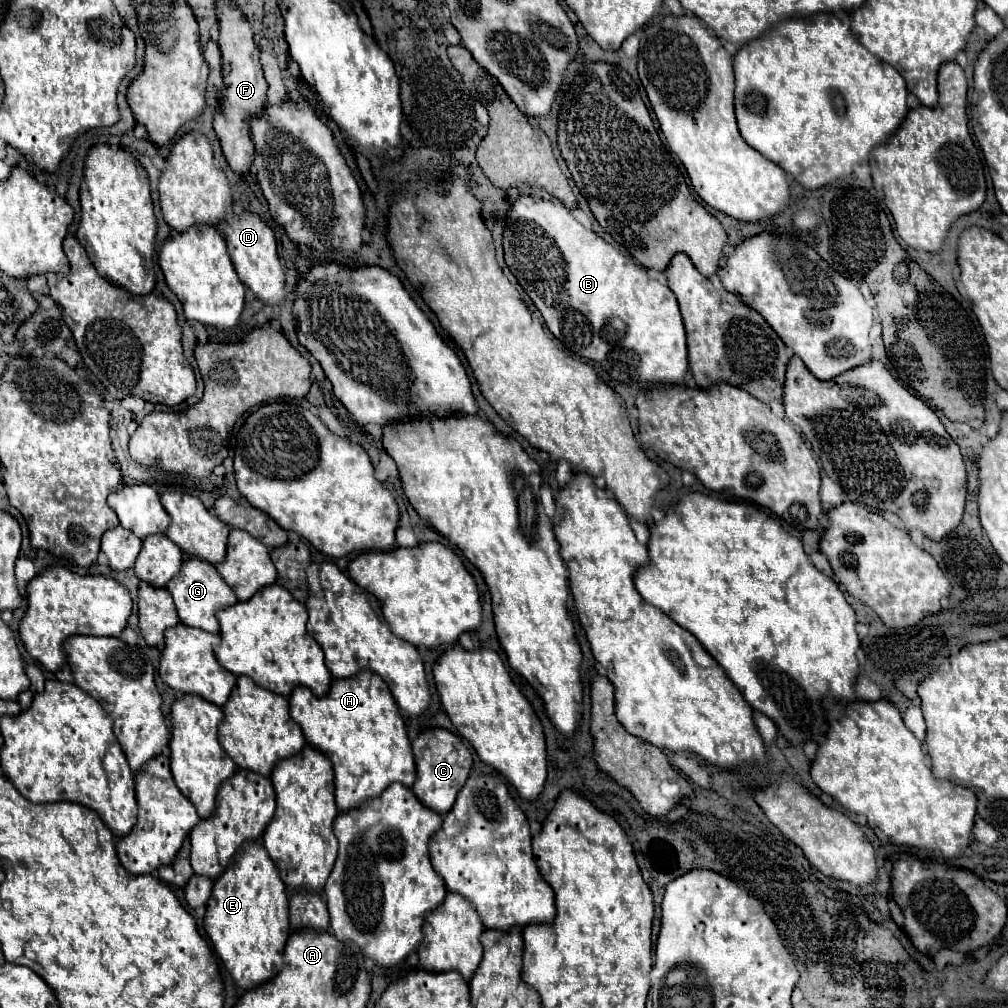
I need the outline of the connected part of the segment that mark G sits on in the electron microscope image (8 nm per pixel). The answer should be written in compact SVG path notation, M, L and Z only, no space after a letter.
M190 557L182 563L182 569L180 573L166 585L166 589L170 591L172 599L174 599L174 605L176 605L176 611L178 611L178 617L184 625L190 625L190 627L198 627L198 629L204 629L208 633L218 633L220 627L218 627L218 619L216 619L216 611L218 607L224 607L224 605L234 605L238 599L232 591L232 587L228 587L224 583L224 579L218 575L216 567L212 563L206 563L198 557Z

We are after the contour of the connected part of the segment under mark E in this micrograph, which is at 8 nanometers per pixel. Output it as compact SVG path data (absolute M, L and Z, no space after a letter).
M244 843L230 867L214 879L204 929L236 985L252 989L278 975L284 965L282 955L290 935L288 895L286 885L262 843Z

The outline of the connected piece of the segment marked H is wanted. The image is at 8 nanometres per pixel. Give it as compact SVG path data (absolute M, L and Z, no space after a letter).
M364 669L346 679L332 679L324 697L314 697L308 687L296 687L290 695L290 717L302 727L306 741L330 757L340 811L360 807L394 781L412 787L416 767L404 717L388 685L376 673Z

